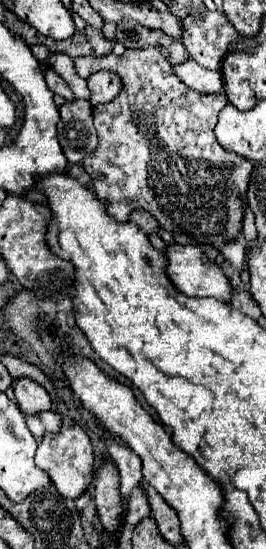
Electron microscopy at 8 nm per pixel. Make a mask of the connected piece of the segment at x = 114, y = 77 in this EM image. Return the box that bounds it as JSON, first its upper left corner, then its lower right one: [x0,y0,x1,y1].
[88,72,122,106]

